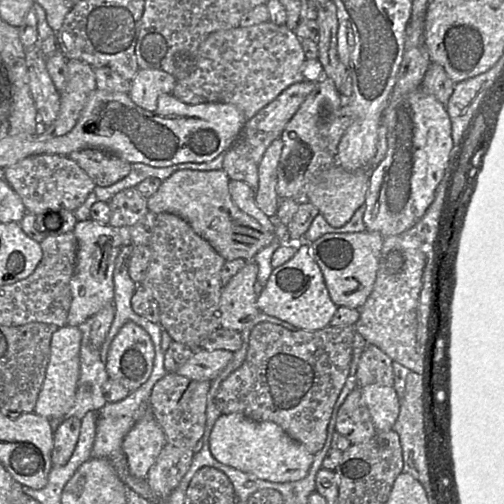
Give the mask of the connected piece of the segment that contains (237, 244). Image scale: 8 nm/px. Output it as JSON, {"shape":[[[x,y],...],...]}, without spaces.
{"shape":[[[177,170],[162,181],[157,191],[147,198],[149,212],[175,214],[185,220],[193,231],[205,239],[226,261],[238,258],[250,261],[272,243],[274,232],[263,228],[253,217],[240,210],[232,201],[229,180],[223,170]]]}

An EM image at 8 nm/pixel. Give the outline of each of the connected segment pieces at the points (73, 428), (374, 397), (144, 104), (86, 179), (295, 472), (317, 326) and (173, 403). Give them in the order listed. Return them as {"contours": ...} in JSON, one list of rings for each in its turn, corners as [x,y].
{"contours":[[[[70,417],[58,426],[54,432],[52,466],[63,466],[69,461],[78,442],[80,429],[81,420],[76,417]]],[[[371,384],[359,388],[375,431],[392,430],[400,410],[399,398],[393,386]]],[[[140,69],[131,81],[128,93],[132,101],[139,107],[155,111],[158,97],[161,94],[172,94],[176,78],[171,74],[158,69]]],[[[32,155],[3,169],[5,181],[19,195],[26,212],[35,215],[49,210],[75,211],[96,186],[88,174],[68,155]]],[[[236,412],[221,414],[210,435],[210,451],[219,462],[259,479],[286,483],[303,479],[313,462],[313,457],[300,442],[289,437],[277,424],[255,421]]],[[[303,240],[296,243],[298,243],[298,248],[293,257],[272,270],[266,285],[257,297],[257,306],[261,312],[288,322],[300,330],[317,331],[330,325],[338,306],[330,298],[322,271],[310,255],[309,245]]],[[[167,372],[152,389],[150,408],[166,437],[166,444],[147,476],[158,502],[169,497],[190,468],[195,454],[194,448],[205,432],[207,393],[210,385],[209,380],[194,381]]]]}

